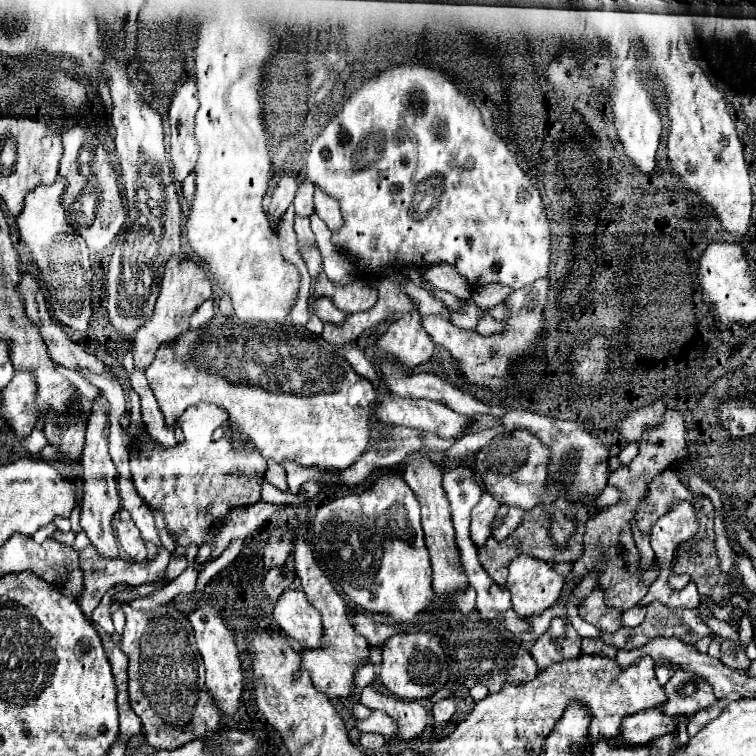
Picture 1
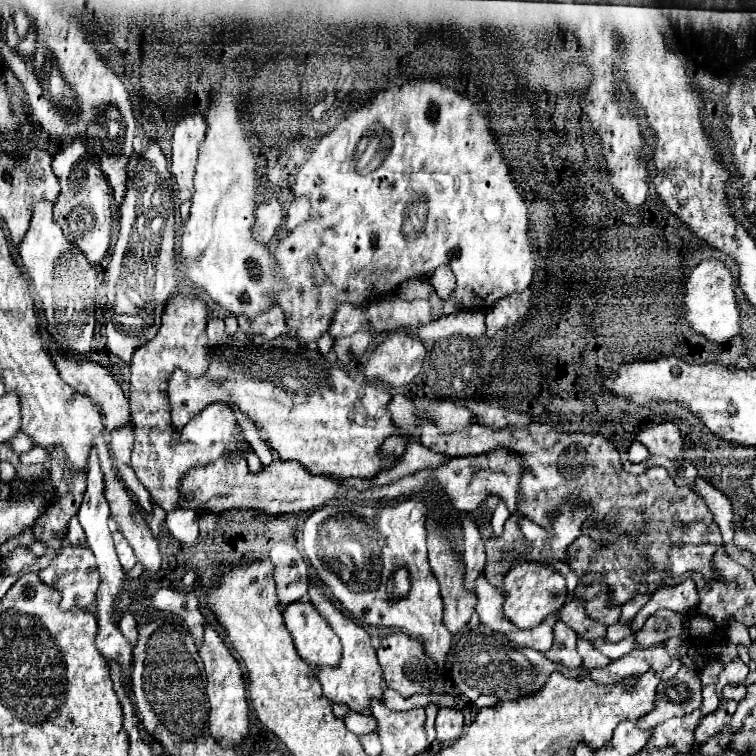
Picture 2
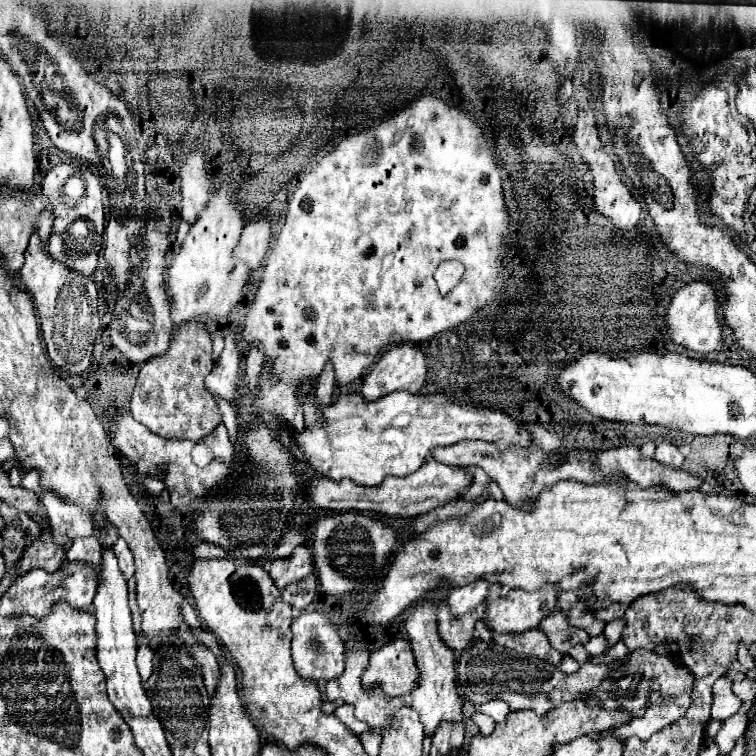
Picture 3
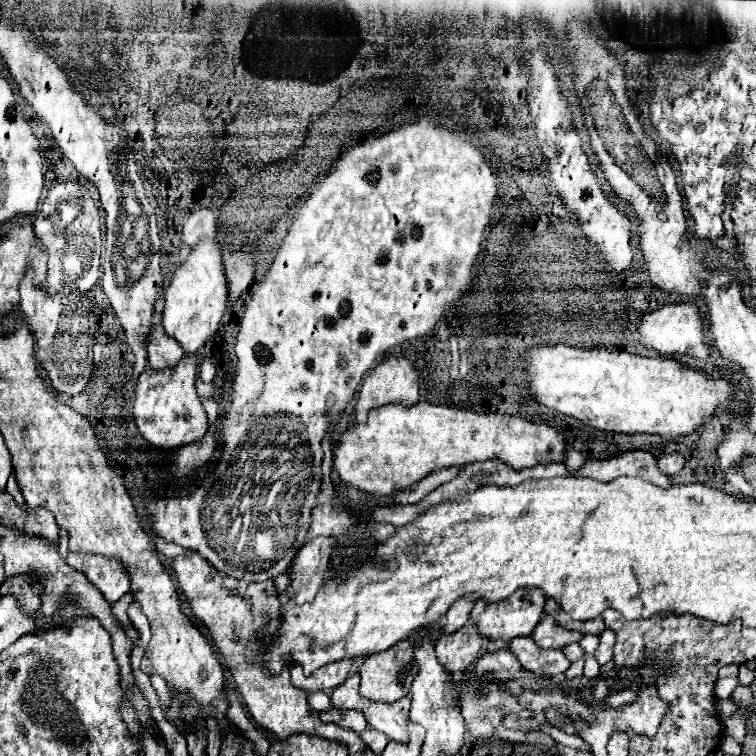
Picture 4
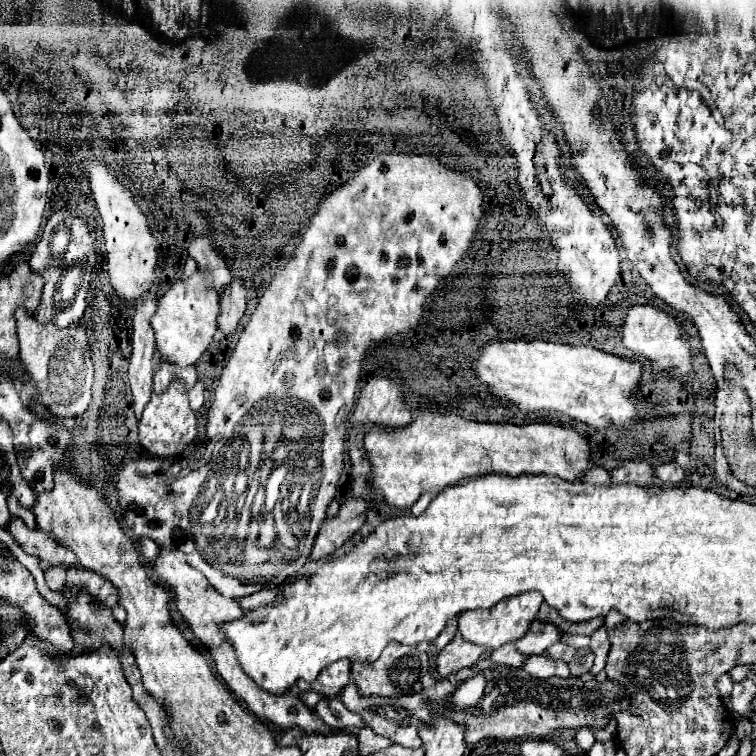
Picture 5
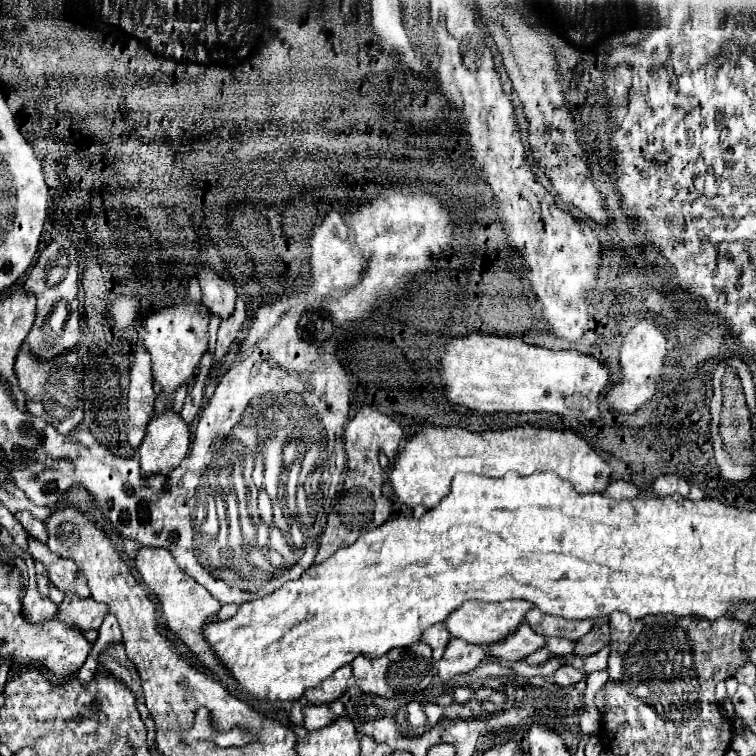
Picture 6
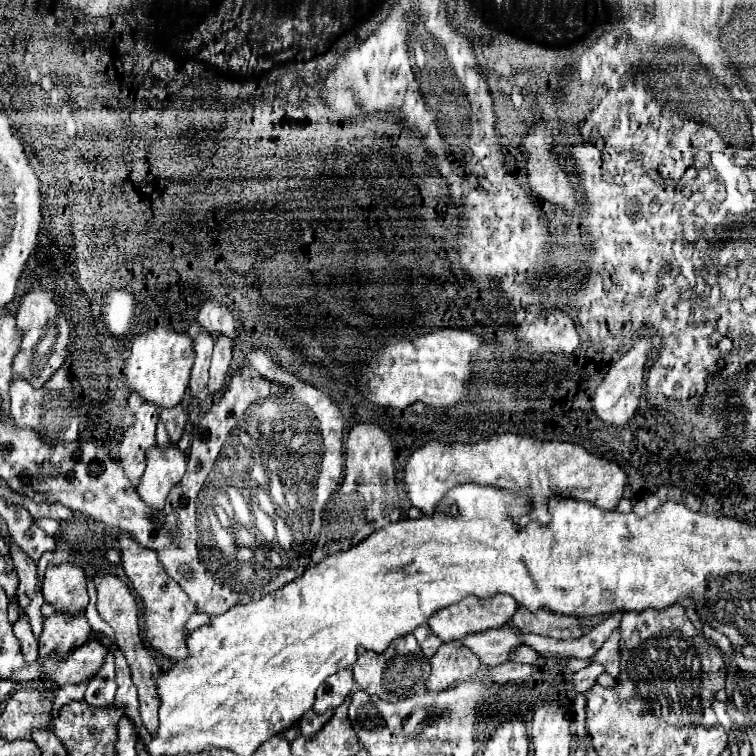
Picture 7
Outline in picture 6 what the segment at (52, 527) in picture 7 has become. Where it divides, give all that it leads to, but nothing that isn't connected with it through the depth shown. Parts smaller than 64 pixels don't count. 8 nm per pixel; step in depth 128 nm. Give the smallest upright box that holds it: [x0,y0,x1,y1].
[16,512,48,542]

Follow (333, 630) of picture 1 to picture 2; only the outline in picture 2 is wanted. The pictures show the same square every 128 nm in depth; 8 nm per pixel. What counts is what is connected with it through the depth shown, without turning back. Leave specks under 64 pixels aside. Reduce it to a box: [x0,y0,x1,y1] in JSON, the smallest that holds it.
[308,584,384,712]

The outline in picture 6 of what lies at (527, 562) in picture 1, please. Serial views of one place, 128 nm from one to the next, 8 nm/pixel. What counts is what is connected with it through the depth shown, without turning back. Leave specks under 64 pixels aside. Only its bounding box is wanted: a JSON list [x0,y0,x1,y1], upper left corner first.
[446,600,532,644]

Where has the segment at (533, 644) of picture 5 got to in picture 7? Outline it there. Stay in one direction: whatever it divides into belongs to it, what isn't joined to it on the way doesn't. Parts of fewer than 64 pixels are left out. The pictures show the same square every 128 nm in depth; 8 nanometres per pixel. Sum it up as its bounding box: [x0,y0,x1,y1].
[460,626,520,666]

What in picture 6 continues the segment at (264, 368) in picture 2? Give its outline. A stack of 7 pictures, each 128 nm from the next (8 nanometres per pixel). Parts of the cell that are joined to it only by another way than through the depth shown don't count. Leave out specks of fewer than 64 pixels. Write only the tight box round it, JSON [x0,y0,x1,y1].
[380,426,612,508]

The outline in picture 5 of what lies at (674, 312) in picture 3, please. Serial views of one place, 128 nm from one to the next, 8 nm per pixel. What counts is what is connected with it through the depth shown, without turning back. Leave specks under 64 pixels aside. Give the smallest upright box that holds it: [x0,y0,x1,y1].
[622,306,692,378]

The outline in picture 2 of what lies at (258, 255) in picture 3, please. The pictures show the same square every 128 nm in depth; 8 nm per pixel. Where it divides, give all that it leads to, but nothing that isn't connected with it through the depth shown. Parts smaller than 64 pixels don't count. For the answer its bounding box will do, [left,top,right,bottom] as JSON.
[252,200,282,246]

